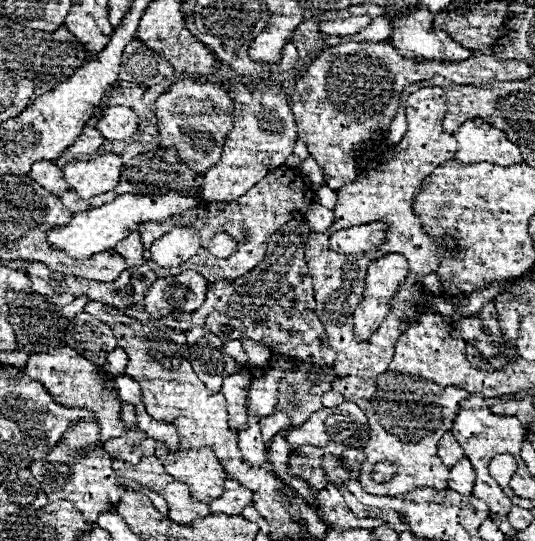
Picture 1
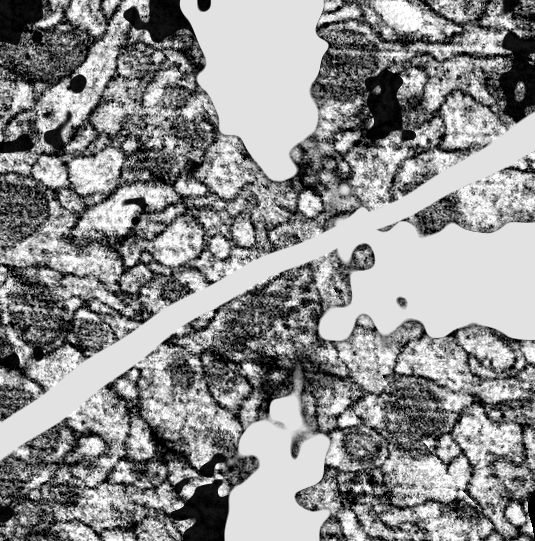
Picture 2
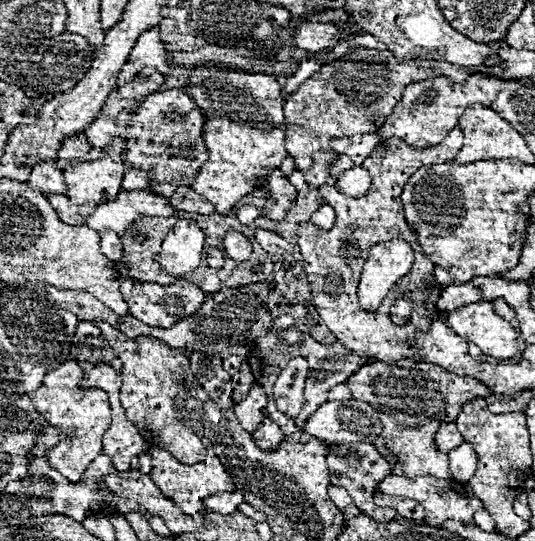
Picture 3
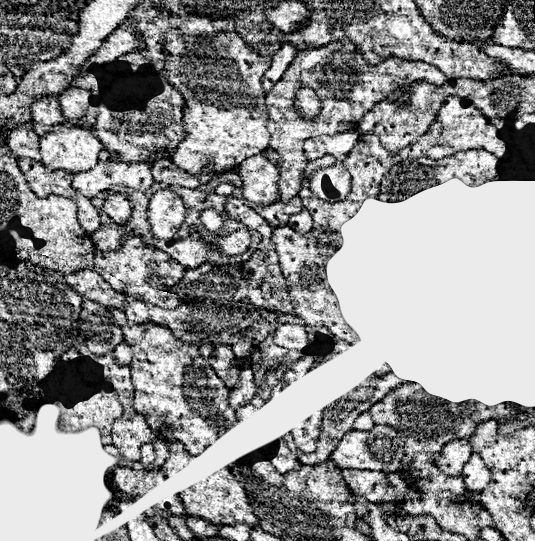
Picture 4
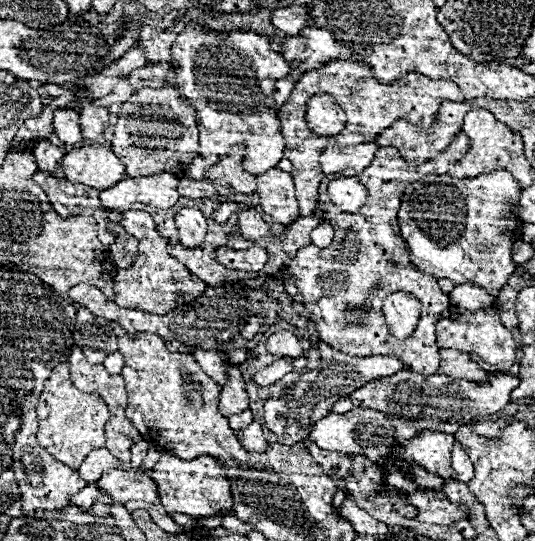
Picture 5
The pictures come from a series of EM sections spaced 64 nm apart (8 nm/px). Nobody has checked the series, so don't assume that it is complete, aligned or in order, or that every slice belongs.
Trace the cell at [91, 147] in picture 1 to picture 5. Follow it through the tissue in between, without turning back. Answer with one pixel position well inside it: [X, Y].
[66, 121]

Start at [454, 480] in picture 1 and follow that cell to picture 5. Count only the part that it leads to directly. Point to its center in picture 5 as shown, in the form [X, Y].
[461, 463]

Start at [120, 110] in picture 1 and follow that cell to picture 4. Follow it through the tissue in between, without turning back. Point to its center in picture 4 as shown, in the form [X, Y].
[74, 102]

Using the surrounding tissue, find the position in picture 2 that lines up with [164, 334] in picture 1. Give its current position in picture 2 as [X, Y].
[177, 352]

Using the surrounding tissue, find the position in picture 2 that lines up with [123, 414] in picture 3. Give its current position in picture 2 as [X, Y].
[139, 424]

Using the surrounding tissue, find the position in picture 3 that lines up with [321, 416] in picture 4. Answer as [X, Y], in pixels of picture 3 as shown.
[299, 387]

